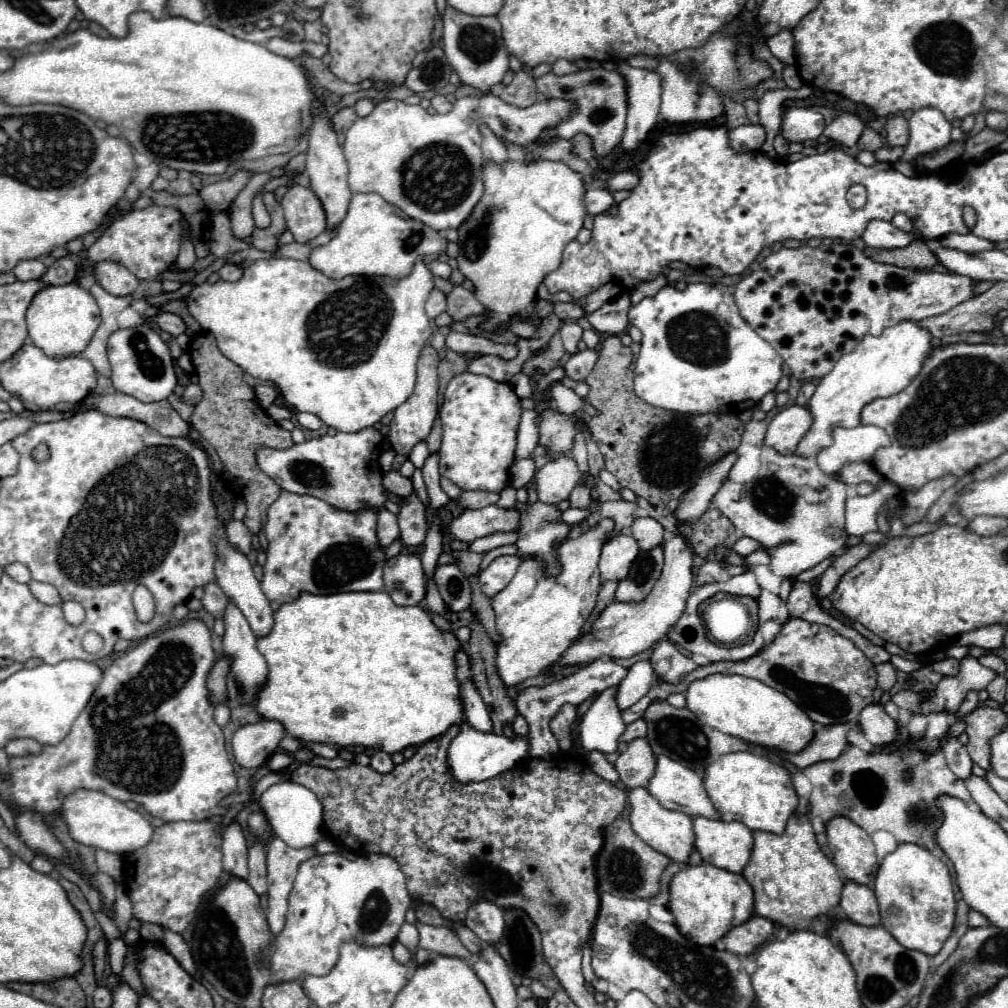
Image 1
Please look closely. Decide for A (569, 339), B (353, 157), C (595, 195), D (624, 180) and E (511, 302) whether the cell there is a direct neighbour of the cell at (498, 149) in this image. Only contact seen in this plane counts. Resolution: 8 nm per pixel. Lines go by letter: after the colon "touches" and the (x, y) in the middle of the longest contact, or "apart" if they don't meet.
A: apart
B: touches (481, 137)
C: apart
D: apart
E: touches (502, 161)

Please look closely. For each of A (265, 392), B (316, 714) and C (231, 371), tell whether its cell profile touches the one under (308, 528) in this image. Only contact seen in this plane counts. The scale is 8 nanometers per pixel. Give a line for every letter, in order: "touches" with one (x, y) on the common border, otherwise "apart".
A: apart
B: touches (326, 593)
C: touches (268, 508)

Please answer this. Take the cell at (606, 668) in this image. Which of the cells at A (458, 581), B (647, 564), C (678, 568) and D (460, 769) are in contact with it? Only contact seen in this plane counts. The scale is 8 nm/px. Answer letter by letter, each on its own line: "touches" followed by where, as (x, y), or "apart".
A: apart
B: apart
C: touches (594, 660)
D: touches (527, 748)

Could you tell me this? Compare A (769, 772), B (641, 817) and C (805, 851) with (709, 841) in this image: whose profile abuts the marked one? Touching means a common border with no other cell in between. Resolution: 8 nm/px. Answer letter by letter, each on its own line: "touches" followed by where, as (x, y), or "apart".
A: touches (737, 821)
B: touches (693, 832)
C: touches (750, 851)

